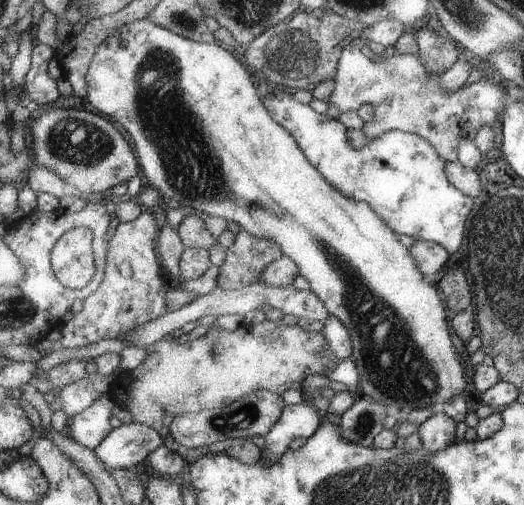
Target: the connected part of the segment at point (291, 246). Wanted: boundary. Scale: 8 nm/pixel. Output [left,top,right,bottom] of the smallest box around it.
[87,17,471,412]

